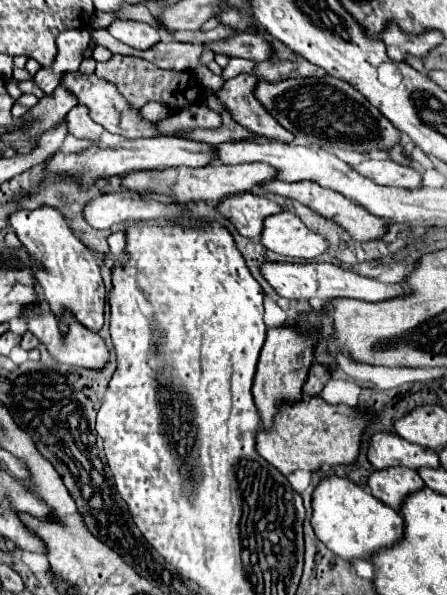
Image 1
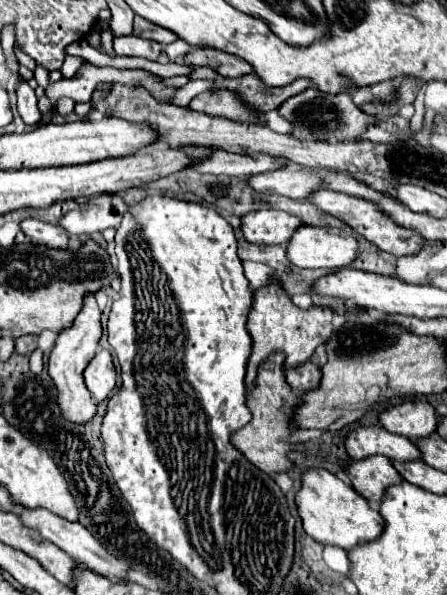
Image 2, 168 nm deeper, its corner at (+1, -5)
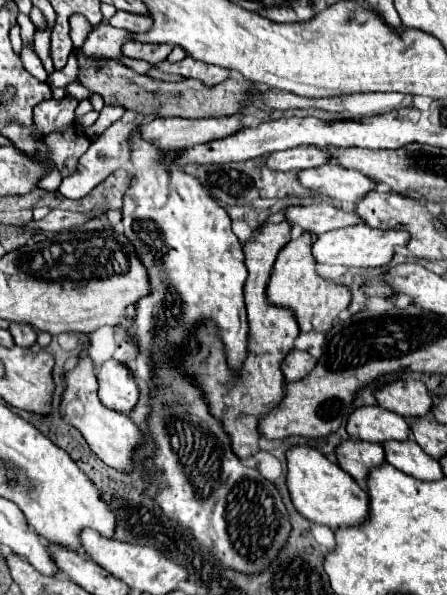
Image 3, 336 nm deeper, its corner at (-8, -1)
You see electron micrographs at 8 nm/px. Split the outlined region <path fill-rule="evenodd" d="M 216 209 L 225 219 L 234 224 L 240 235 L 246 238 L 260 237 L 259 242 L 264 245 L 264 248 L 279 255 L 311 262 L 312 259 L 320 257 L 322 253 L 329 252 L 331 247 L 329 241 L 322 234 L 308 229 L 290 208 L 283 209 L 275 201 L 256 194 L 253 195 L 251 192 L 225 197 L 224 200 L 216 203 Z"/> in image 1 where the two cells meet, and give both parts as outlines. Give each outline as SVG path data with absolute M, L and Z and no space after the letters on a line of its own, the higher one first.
M251 192L225 197L216 203L216 209L246 238L260 237L264 219L284 210L275 201Z
M290 208L264 219L260 241L264 248L279 255L305 262L329 252L330 243L322 234L311 231Z

